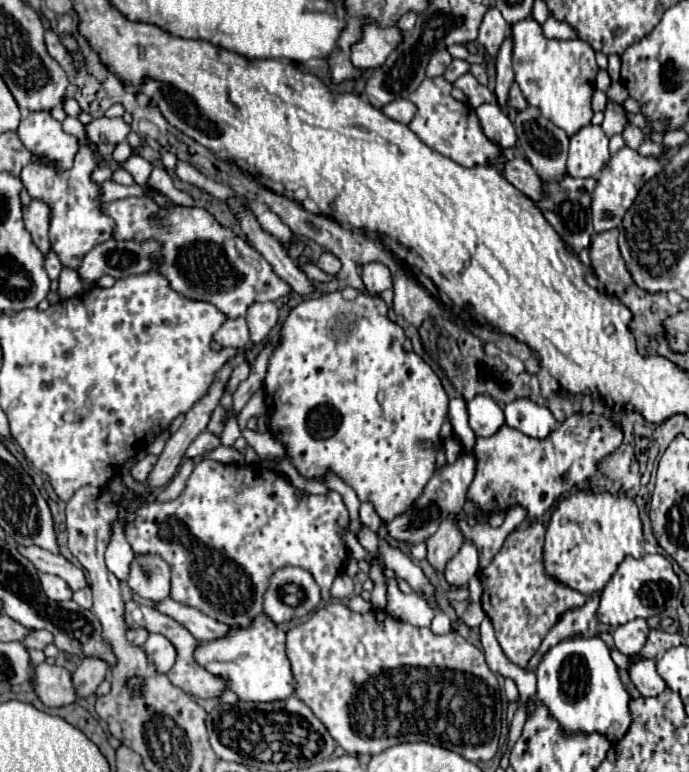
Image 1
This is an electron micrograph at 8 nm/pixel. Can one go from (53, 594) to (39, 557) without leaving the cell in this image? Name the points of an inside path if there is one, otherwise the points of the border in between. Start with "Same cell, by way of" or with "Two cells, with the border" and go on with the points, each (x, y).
Two cells, with the border (39, 573), (59, 576), (68, 583), (68, 586), (73, 591)

